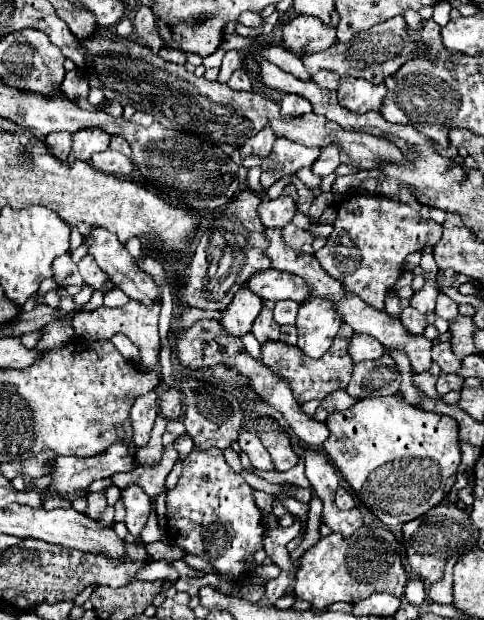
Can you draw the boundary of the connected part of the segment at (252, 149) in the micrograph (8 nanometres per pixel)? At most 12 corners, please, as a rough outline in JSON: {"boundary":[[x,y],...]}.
{"boundary":[[269,126],[249,138],[239,156],[265,158],[275,142]]}

